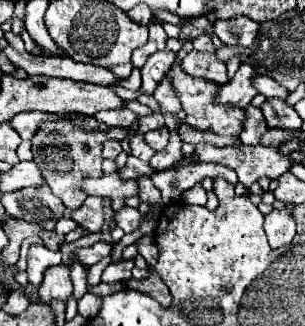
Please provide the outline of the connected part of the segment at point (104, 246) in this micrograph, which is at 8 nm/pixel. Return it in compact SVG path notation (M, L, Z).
M98 241L98 243L94 243L92 247L86 247L86 249L78 249L76 251L76 257L84 263L84 265L94 265L94 263L98 263L102 257L106 257L106 255L110 255L110 251L112 251L112 243L106 243L106 241Z

